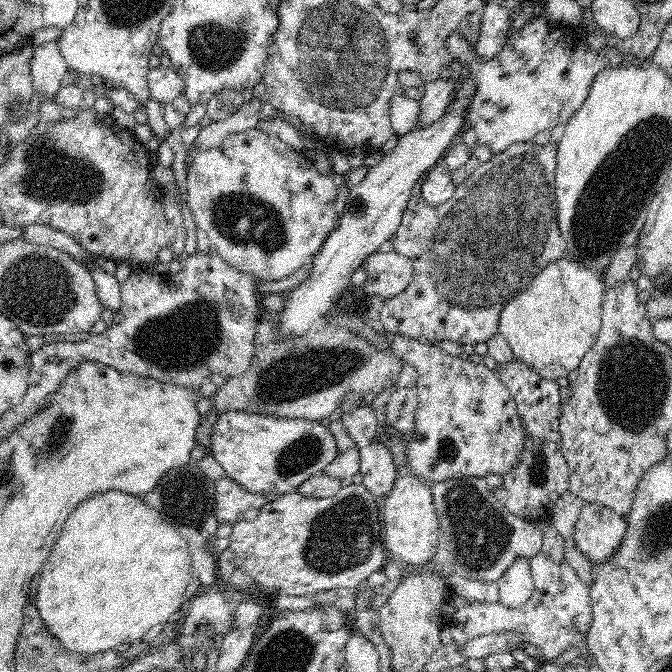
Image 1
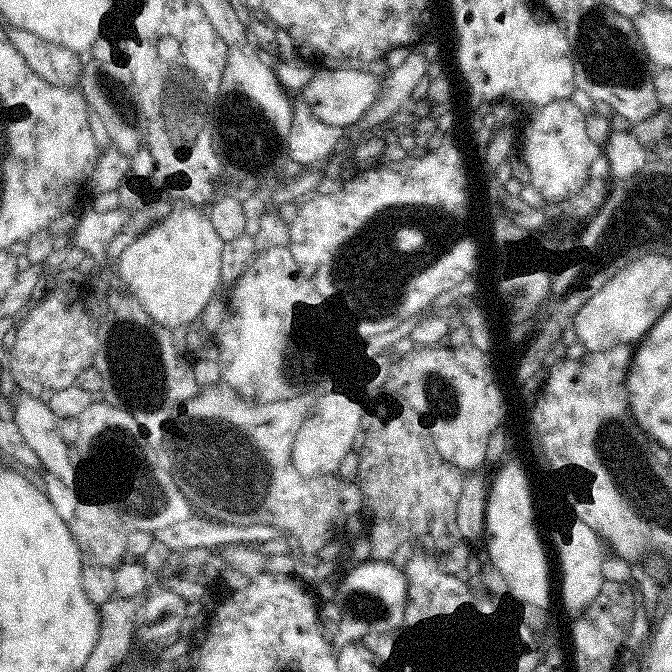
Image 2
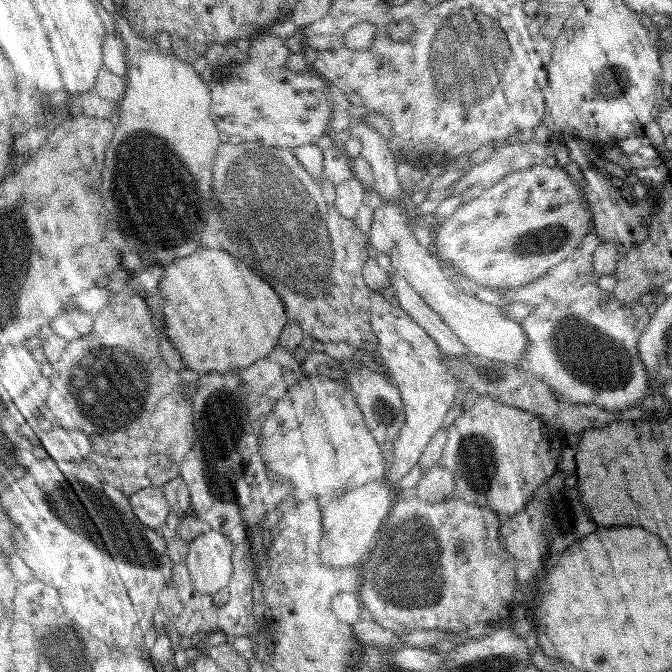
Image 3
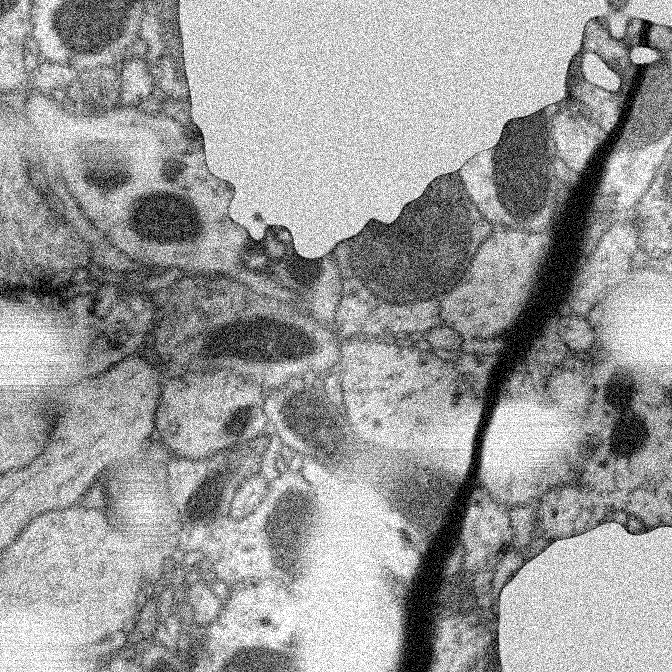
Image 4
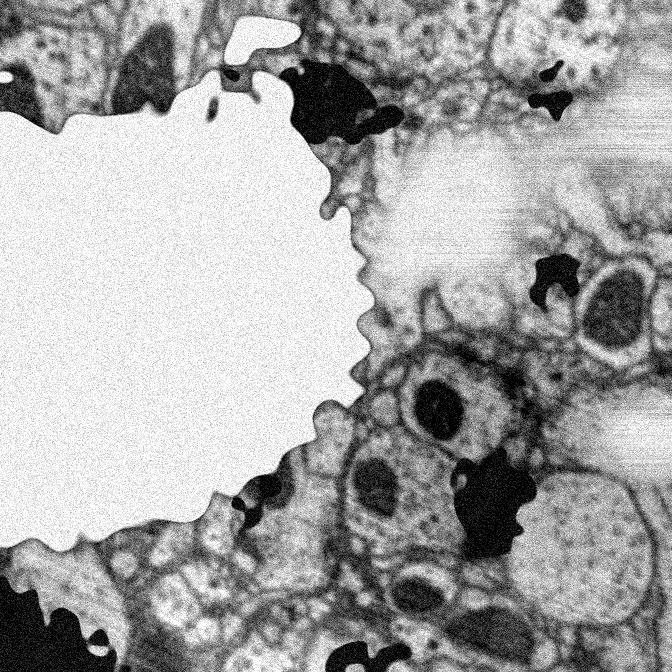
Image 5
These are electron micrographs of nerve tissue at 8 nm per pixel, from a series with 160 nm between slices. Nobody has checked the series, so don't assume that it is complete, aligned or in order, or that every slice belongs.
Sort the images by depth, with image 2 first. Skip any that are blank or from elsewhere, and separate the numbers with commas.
2, 5, 3, 1, 4

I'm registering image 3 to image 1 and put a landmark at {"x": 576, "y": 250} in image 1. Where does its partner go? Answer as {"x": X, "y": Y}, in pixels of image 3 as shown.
{"x": 194, "y": 238}

